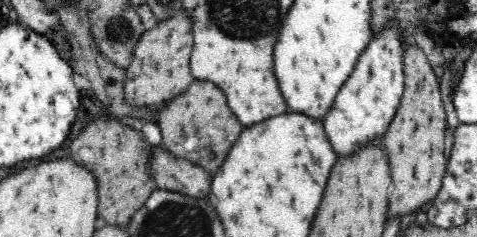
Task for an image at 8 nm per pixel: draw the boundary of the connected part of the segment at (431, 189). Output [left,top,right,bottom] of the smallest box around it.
[383,43,447,219]

